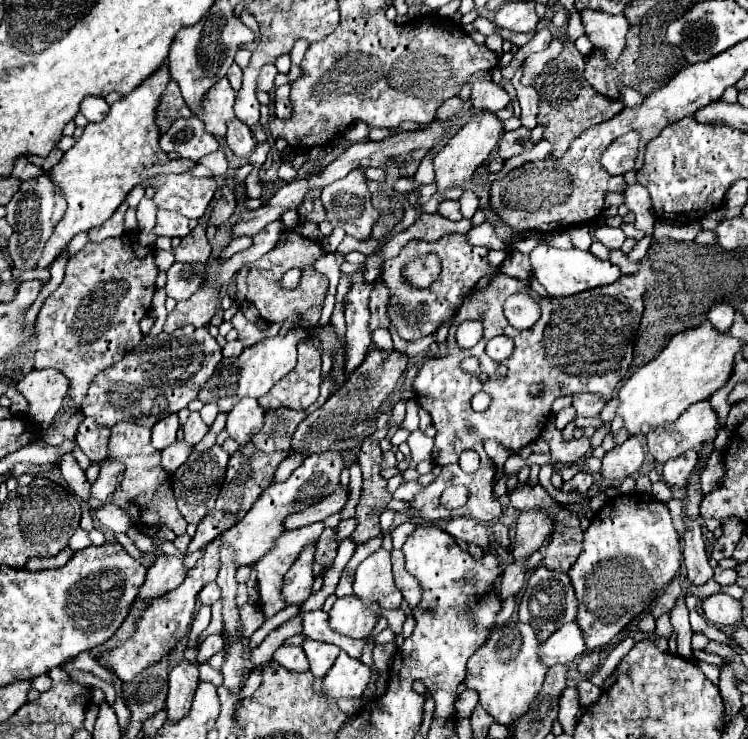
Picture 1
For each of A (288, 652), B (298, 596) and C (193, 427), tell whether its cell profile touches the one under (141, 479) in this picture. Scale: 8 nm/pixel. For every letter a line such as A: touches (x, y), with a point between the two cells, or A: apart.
A: apart
B: apart
C: apart

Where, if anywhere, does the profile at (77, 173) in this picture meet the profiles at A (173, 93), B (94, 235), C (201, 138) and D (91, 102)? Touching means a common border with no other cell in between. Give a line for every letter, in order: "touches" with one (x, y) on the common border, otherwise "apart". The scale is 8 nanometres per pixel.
A: touches (157, 108)
B: touches (107, 219)
C: touches (161, 147)
D: touches (103, 118)

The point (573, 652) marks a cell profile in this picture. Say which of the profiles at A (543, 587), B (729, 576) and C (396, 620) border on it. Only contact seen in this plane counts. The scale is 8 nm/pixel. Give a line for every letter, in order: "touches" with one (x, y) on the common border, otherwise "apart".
A: touches (557, 629)
B: apart
C: apart

